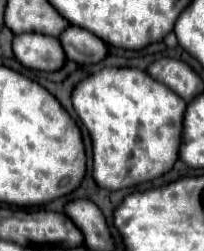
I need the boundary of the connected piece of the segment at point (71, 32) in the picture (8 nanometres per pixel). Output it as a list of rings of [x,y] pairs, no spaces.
[[[69,27],[59,37],[67,57],[81,65],[101,63],[107,57],[107,43],[81,27]]]

